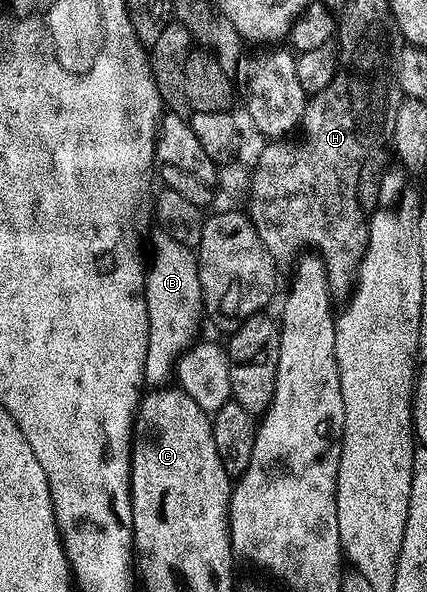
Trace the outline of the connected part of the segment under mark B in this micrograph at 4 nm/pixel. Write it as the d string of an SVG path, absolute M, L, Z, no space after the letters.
M160 233L158 237L155 255L149 258L147 287L143 297L149 316L149 344L143 377L151 388L163 388L172 381L176 362L196 341L201 330L199 321L202 323L205 318L196 251L185 244L177 244L177 240L168 234Z

